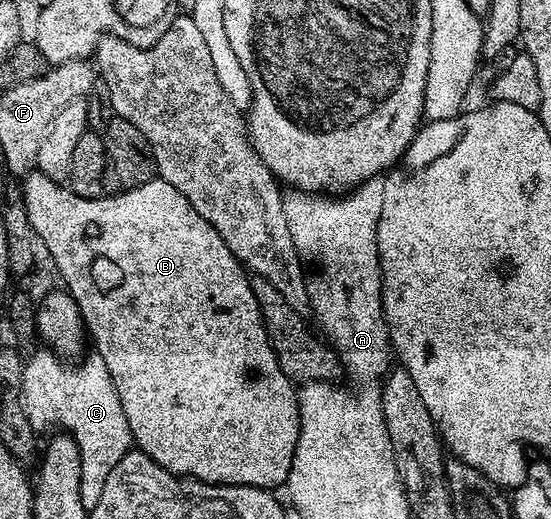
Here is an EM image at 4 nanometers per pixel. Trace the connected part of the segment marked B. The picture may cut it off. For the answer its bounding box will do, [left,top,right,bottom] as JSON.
[21,169,299,489]

